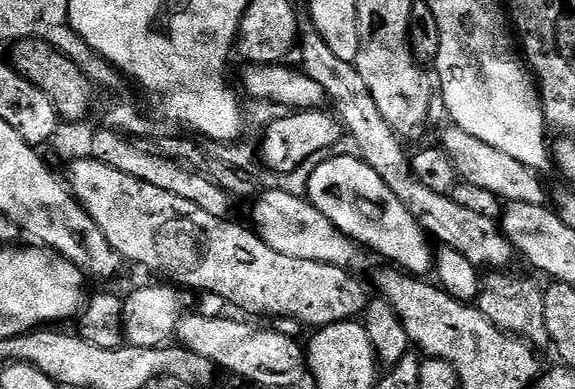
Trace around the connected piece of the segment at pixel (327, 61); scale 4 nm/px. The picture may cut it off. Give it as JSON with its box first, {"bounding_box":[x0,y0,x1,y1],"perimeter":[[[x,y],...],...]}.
{"bounding_box":[299,21,515,271],"perimeter":[[[302,21],[299,30],[300,69],[304,70],[307,76],[311,76],[315,84],[319,84],[331,106],[333,102],[332,113],[339,119],[344,133],[353,140],[356,153],[379,174],[383,184],[391,188],[391,192],[399,198],[403,208],[411,212],[411,216],[421,225],[426,235],[434,243],[451,248],[455,252],[463,252],[463,256],[467,256],[467,260],[471,260],[471,264],[475,264],[482,271],[508,271],[512,267],[509,265],[512,264],[513,258],[515,259],[515,251],[500,225],[494,219],[455,204],[453,197],[448,194],[431,192],[427,184],[420,182],[413,174],[407,154],[405,158],[405,150],[401,147],[402,139],[383,120],[379,108],[375,108],[375,102],[371,100],[356,65],[339,60],[339,56],[335,56],[335,52],[331,52],[331,48],[324,43],[323,36],[319,36],[319,32],[313,29],[312,22]]]}

